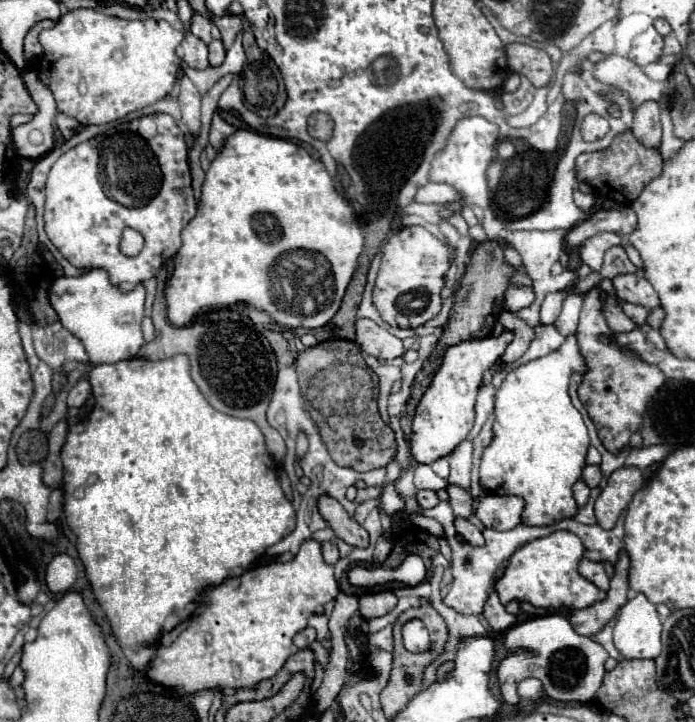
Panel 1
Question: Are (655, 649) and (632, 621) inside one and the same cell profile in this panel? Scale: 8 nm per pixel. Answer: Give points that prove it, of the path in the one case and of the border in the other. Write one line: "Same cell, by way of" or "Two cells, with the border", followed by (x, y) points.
Same cell, by way of (653, 635)

